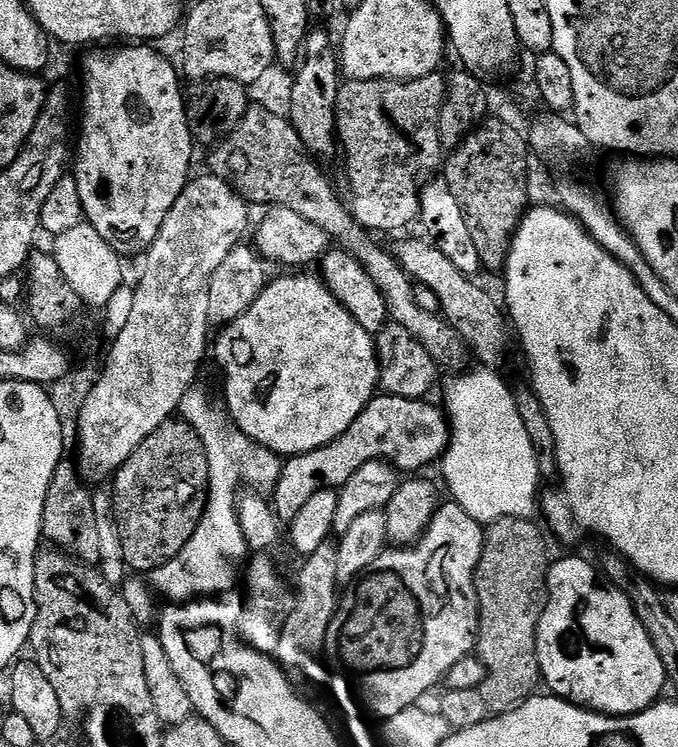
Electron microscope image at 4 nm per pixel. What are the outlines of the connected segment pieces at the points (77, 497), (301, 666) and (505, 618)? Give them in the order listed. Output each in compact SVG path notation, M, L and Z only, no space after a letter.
M61 462L54 470L54 478L50 478L50 490L46 490L46 506L44 507L45 541L53 540L55 547L67 552L83 564L95 565L100 559L98 554L98 518L94 518L92 505L93 493L88 492L85 481L75 463Z
M329 542L318 546L318 550L314 550L314 554L306 557L301 564L304 565L296 576L296 584L294 580L292 609L282 626L282 634L278 638L274 653L276 663L283 668L285 676L297 690L312 688L323 680L325 683L328 676L322 657L326 652L324 640L328 637L330 622L334 618L338 603L336 544Z
M507 516L487 525L484 530L482 558L476 571L476 601L480 607L480 632L476 636L475 655L486 666L488 673L474 690L445 691L444 701L438 705L440 715L446 718L449 729L459 730L478 726L487 720L493 720L504 712L514 710L525 700L532 699L541 687L540 663L536 649L538 622L544 613L544 602L548 595L548 544L536 524L523 516Z

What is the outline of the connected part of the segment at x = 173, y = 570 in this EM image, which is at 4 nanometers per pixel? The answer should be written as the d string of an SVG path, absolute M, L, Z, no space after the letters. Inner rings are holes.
M249 436L241 440L207 440L206 458L210 466L208 479L208 504L198 530L186 542L186 546L170 562L166 562L151 573L152 584L172 602L191 602L197 598L216 598L219 592L228 592L238 584L236 567L249 555L250 549L244 541L242 527L236 513L240 482L249 484L252 490L275 488L282 467L281 457L268 448L253 444Z

